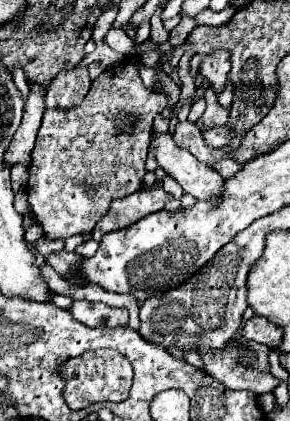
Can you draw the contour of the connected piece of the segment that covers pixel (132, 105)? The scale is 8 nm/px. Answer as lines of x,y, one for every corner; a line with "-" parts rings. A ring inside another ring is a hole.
126,59
114,67
108,67
102,75
92,81
92,87
84,101
70,109
46,109
42,127
38,131
36,147
32,151
32,161
28,167
30,179
26,185
28,203
32,215
42,225
44,235
52,241
68,239
72,235
88,235
92,233
94,225
106,215
110,203
114,199
122,199
138,189
142,189
142,179
146,175
146,155
152,135
152,121
154,117
168,105
166,93
154,93
144,87
140,79
140,61
-
116,113
124,113
124,117
138,117
132,121
132,131
120,133
116,129

